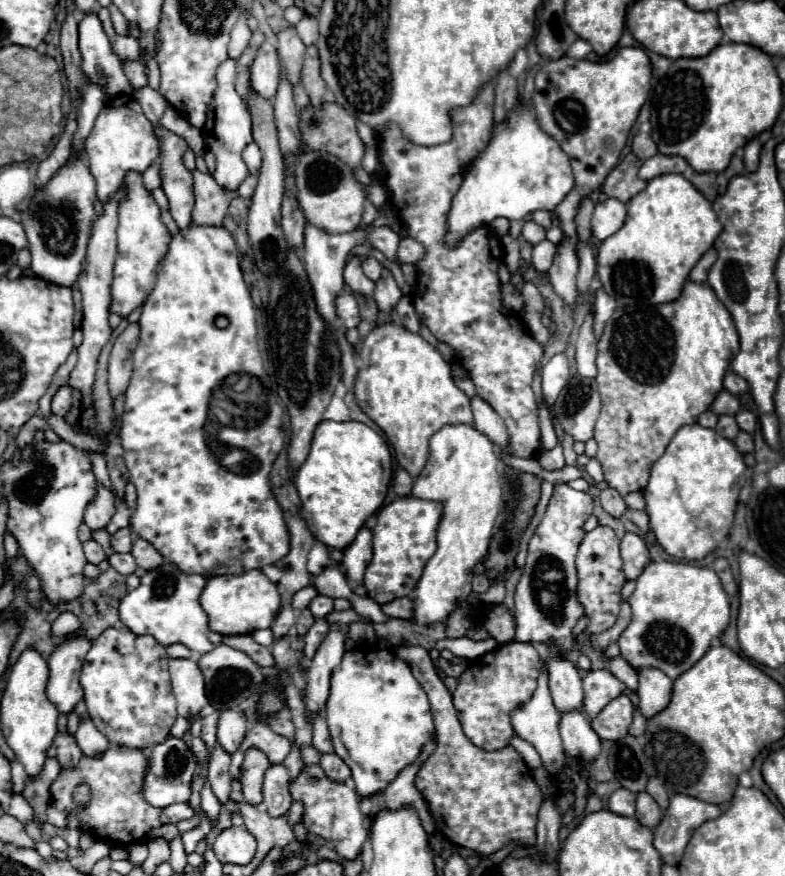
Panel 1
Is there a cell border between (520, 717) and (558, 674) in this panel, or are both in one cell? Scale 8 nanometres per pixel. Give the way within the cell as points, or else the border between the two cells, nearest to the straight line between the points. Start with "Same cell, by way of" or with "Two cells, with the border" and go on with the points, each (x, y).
Two cells, with the border (546, 663), (546, 669), (548, 672), (548, 691), (550, 691), (551, 693), (555, 708), (557, 708), (557, 710), (559, 710), (560, 713)

